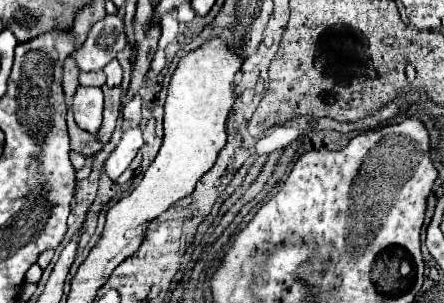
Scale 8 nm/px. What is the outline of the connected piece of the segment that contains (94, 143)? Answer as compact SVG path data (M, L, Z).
M115 86L109 90L111 94L111 110L105 108L105 118L103 124L99 128L97 134L88 134L87 131L80 129L74 124L74 116L72 109L67 112L67 127L70 138L71 150L83 154L83 156L93 156L95 152L99 152L111 138L113 130L115 130L115 122L119 116L119 104L121 104L121 86Z

